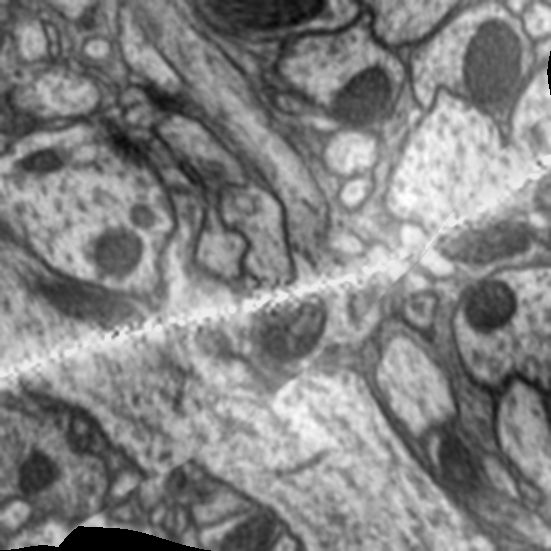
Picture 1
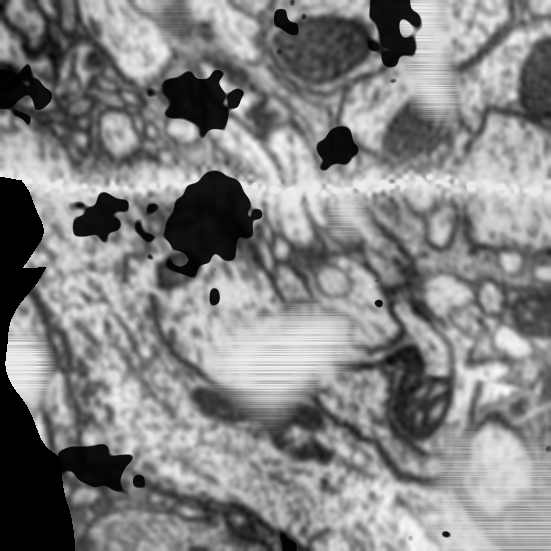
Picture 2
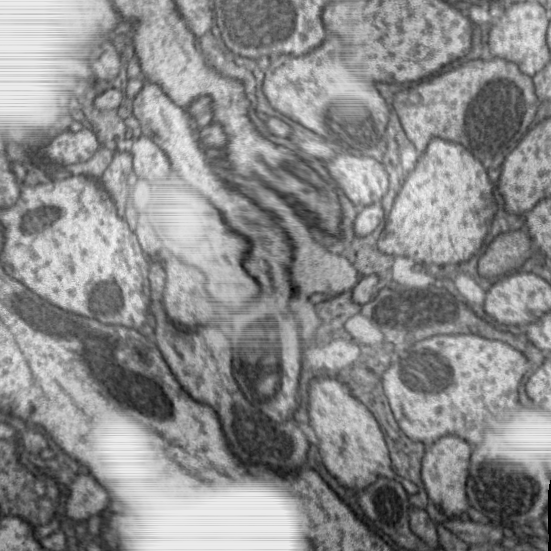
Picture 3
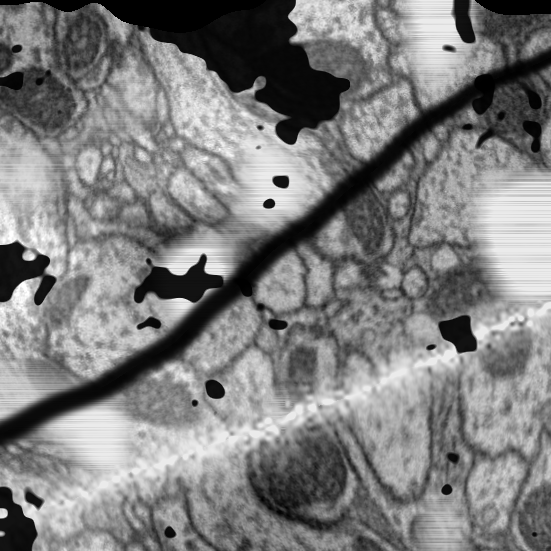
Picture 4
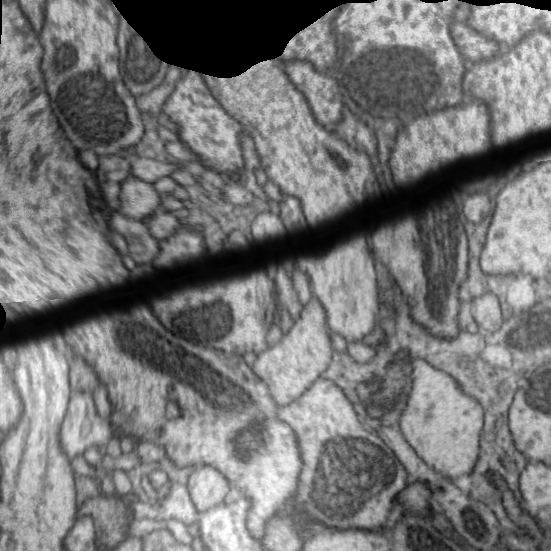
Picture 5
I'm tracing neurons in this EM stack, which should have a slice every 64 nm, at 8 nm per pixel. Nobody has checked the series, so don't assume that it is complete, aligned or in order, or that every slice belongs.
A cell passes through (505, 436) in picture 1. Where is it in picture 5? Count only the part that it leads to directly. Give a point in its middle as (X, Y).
(549, 491)

